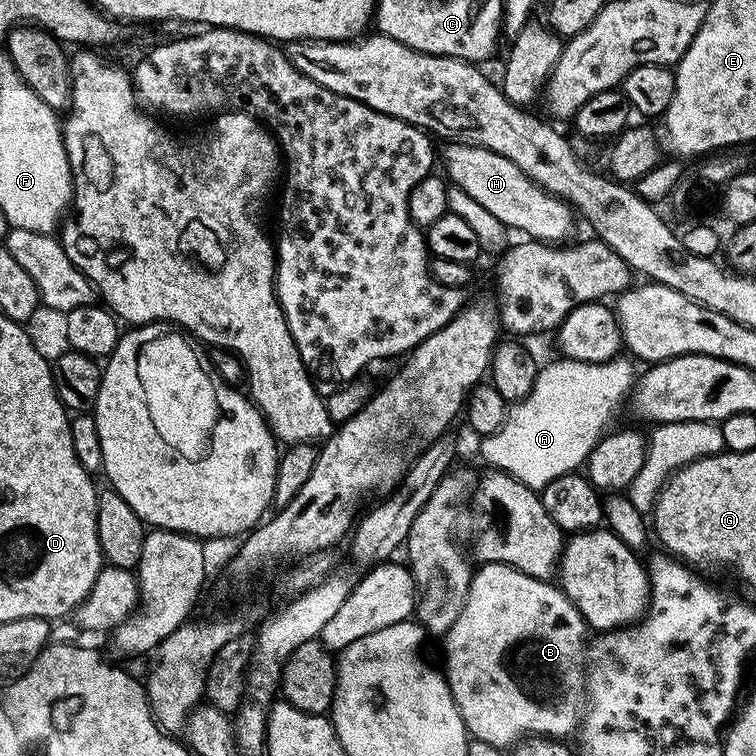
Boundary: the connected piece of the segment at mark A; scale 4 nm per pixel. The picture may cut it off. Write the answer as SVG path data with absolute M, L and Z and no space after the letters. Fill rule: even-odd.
M558 358L543 365L529 394L505 411L503 424L494 435L481 439L480 452L488 466L537 490L581 467L634 383L634 371L620 359L583 363Z

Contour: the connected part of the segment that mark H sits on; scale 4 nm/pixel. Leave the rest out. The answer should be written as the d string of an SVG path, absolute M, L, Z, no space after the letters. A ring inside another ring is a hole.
M448 142L443 147L445 168L443 171L447 179L465 191L470 198L474 198L483 209L494 214L507 229L517 228L533 241L564 240L563 236L572 228L573 209L559 196L553 196L551 192L539 188L525 172L514 166L514 162L510 162L510 158L502 158L502 154L494 154L494 150L476 148L472 144Z

